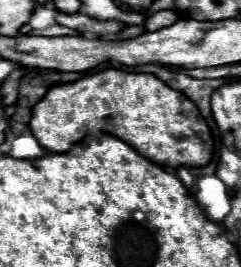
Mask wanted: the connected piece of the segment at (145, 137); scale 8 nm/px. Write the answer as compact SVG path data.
M105 69L87 75L75 83L53 85L47 91L47 95L33 107L33 117L29 121L29 127L31 133L37 137L39 145L49 153L67 153L75 143L83 141L95 131L101 131L119 137L149 161L171 171L179 167L205 167L213 157L211 129L205 123L205 119L201 121L195 103L149 73L127 73L121 69Z

